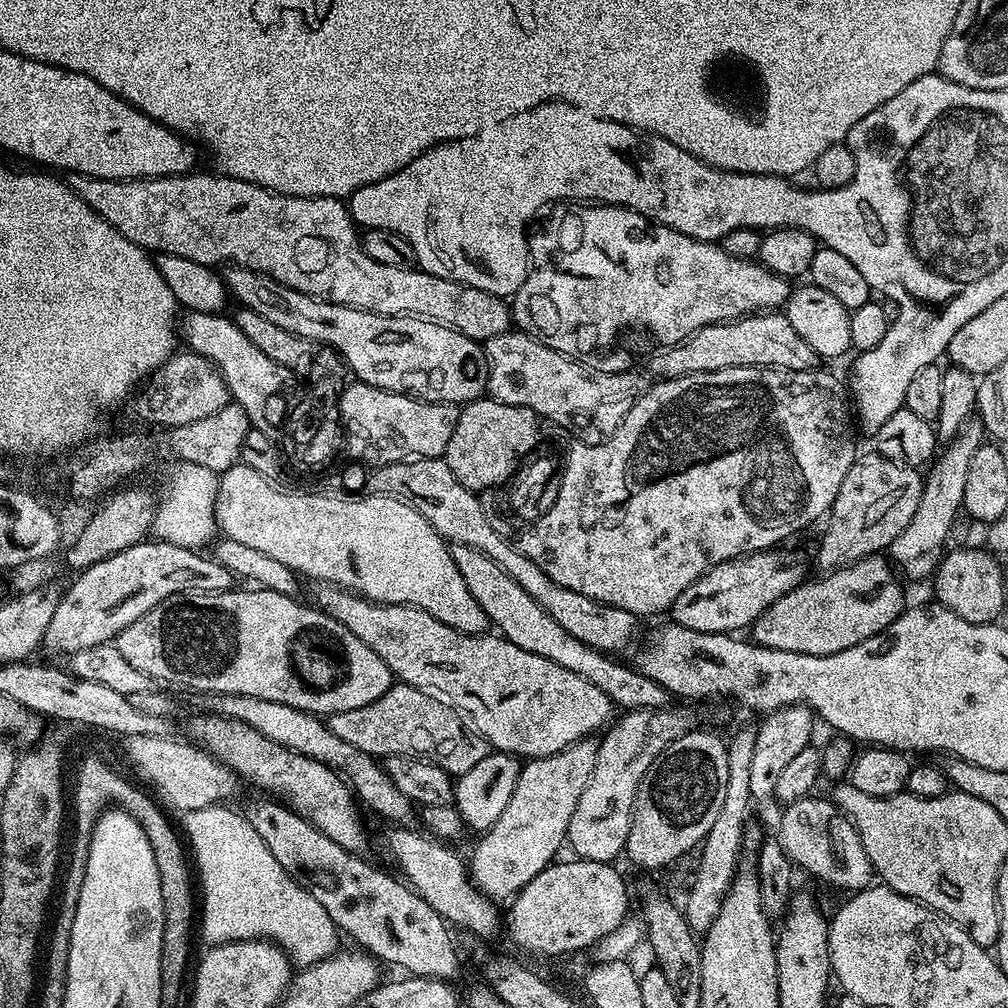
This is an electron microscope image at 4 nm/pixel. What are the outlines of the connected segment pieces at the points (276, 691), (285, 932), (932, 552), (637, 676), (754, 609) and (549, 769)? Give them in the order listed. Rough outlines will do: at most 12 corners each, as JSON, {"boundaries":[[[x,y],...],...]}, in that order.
{"boundaries":[[[267,586],[176,593],[118,633],[153,682],[321,718],[391,670]],[[232,806],[183,817],[205,945],[338,950],[314,894]],[[971,418],[923,481],[914,518],[890,547],[905,581],[935,573],[964,506],[974,450]],[[452,544],[503,639],[594,682],[621,709],[669,703],[661,684],[562,630],[514,578]],[[749,552],[686,588],[669,619],[699,633],[751,629],[806,573]],[[597,741],[529,759],[472,883],[511,901],[565,847]]]}

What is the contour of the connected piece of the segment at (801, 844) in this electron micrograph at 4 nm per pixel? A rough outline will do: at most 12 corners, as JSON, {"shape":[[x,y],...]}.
{"shape":[[817,794],[789,803],[778,839],[793,865],[855,894],[873,883],[848,817]]}

